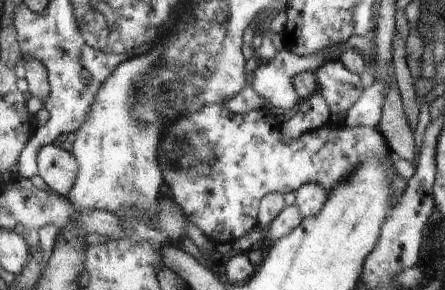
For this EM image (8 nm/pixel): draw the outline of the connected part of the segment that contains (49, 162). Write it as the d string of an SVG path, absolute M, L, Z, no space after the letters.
M51 143L38 150L35 161L38 175L48 189L67 197L75 187L76 176L79 175L79 164L76 164L75 156Z

